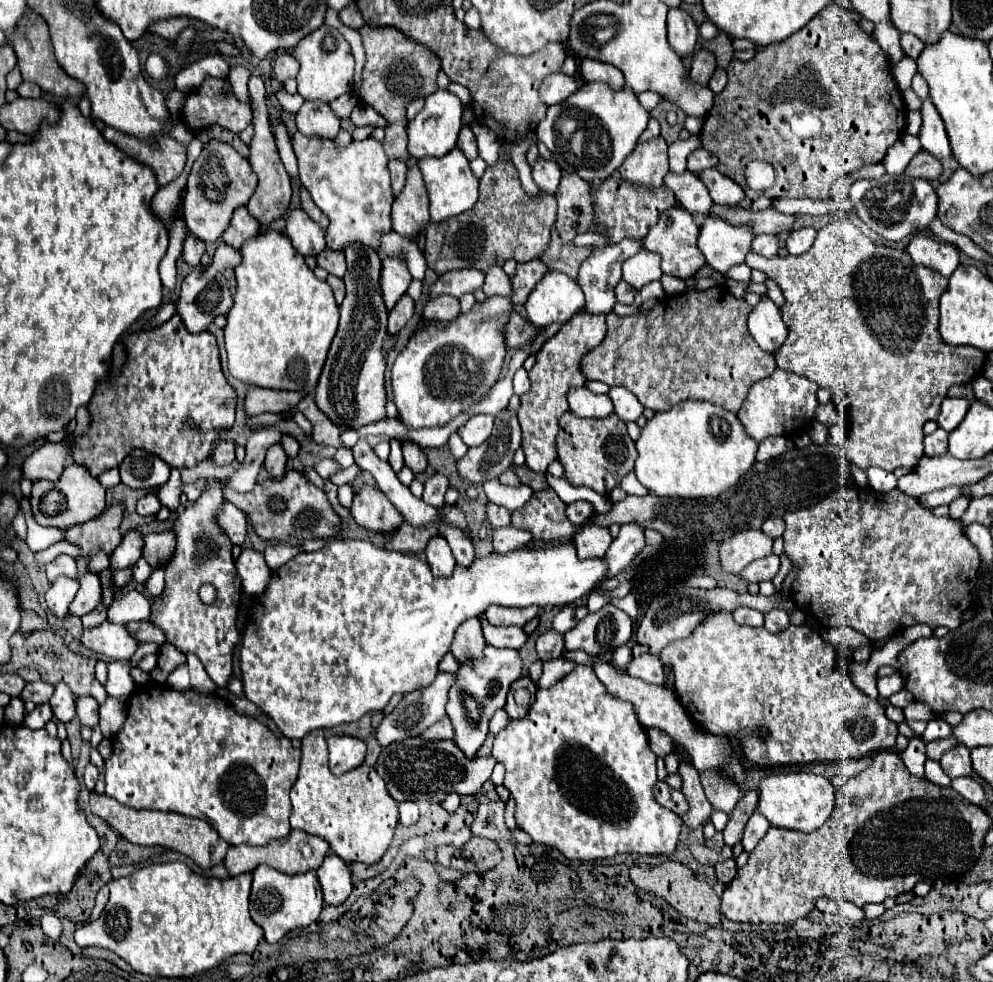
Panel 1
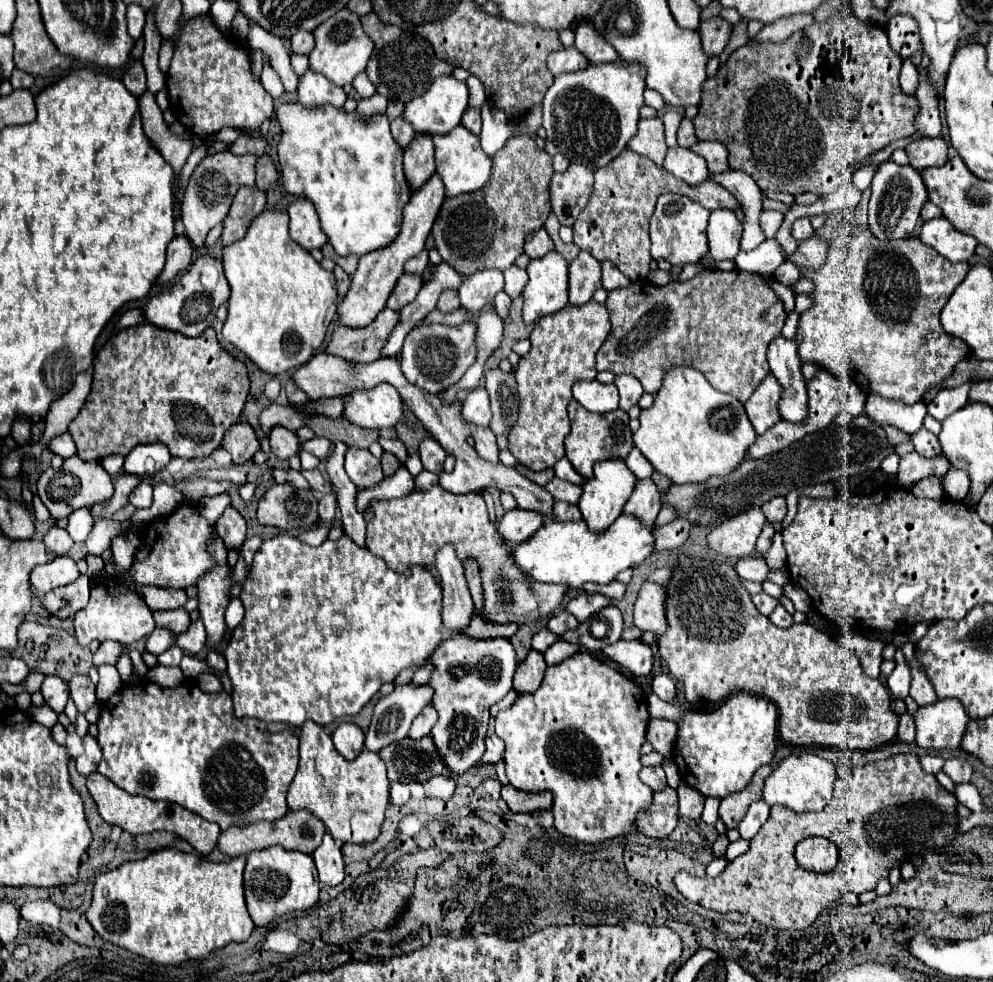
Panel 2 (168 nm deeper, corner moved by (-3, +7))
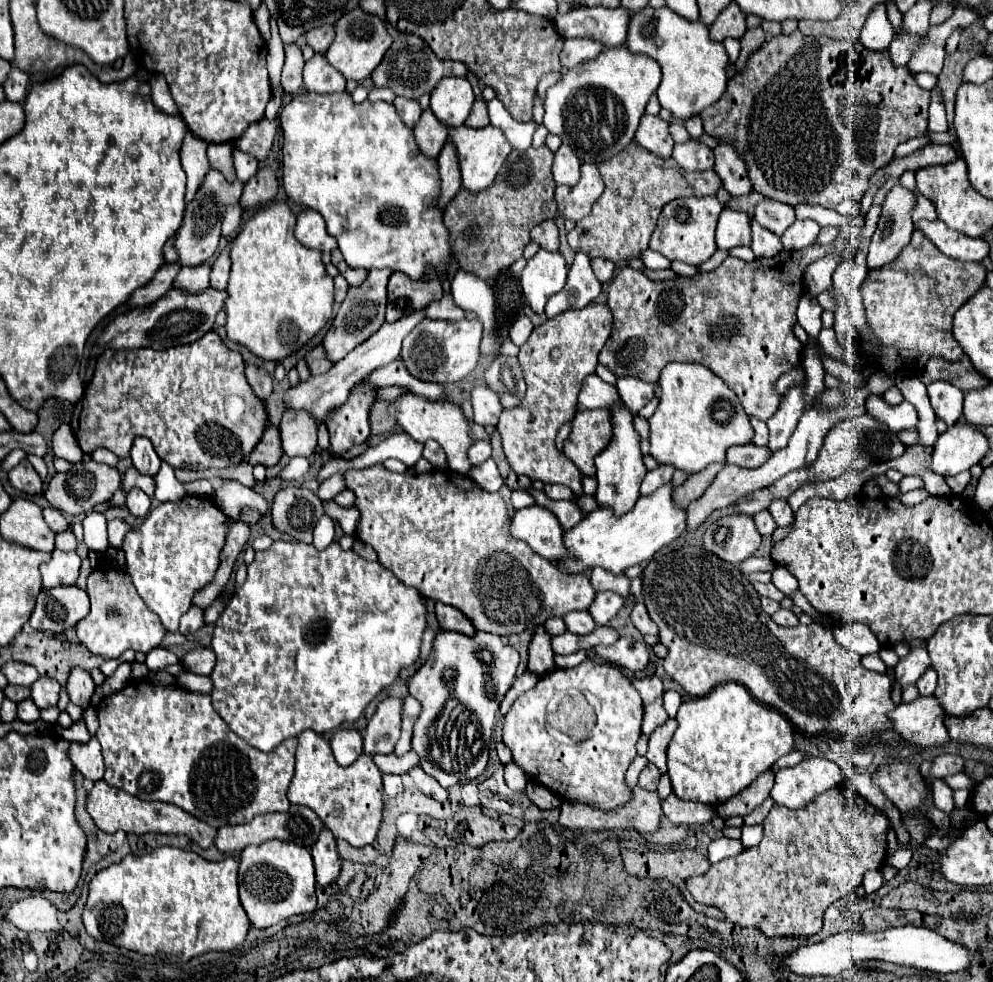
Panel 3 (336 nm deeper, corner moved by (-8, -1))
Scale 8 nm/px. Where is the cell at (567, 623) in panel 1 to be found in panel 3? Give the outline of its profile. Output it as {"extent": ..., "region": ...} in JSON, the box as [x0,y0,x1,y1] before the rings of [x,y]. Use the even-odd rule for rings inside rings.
{"extent":[588,591,632,625],"region":[[[602,591],[596,595],[596,599],[588,611],[592,613],[592,617],[596,619],[598,625],[606,625],[622,609],[622,605],[626,605],[630,599],[632,599],[632,595],[622,597],[614,591]]]}

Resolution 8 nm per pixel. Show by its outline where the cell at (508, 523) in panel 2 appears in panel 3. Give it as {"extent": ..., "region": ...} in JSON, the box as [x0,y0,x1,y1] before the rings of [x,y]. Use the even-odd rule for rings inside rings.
{"extent":[510,505,566,561],"region":[[[530,505],[516,511],[510,531],[514,539],[526,541],[534,551],[538,551],[538,555],[550,561],[558,561],[566,555],[566,545],[562,543],[564,529],[556,515],[546,507]]]}

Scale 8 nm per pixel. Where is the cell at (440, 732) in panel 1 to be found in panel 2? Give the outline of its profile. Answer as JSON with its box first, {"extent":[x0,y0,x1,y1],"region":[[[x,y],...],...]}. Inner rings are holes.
{"extent":[409,705,437,739],"region":[[[427,705],[419,717],[413,721],[411,729],[409,729],[409,737],[411,739],[421,739],[425,735],[429,735],[429,731],[433,729],[433,723],[437,723],[437,711],[433,705]]]}

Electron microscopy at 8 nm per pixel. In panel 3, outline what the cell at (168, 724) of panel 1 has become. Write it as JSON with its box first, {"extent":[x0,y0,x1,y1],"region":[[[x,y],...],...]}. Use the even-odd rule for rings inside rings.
{"extent":[96,679,296,829],"region":[[[130,679],[124,689],[100,701],[96,717],[100,723],[96,737],[102,743],[106,767],[104,781],[134,797],[172,803],[216,829],[222,825],[250,821],[256,813],[286,811],[290,805],[286,799],[286,789],[294,775],[296,739],[284,739],[270,753],[252,749],[228,729],[222,717],[214,711],[210,695],[188,693],[176,683],[162,685],[148,679]]]}

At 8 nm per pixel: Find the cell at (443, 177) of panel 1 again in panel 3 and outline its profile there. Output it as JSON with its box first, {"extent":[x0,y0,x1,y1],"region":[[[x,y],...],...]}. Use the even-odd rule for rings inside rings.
{"extent":[448,125,512,193],"region":[[[488,125],[488,127],[480,127],[480,129],[472,129],[472,127],[454,127],[448,133],[448,139],[454,141],[456,151],[458,151],[458,159],[460,159],[460,171],[462,171],[462,187],[478,193],[484,191],[492,185],[494,177],[498,175],[502,163],[506,161],[506,157],[512,151],[512,145],[508,143],[508,139],[504,137],[502,129]]]}

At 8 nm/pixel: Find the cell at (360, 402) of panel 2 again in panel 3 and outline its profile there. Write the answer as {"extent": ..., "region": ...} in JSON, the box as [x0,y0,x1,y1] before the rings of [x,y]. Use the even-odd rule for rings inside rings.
{"extent":[388,395,488,475],"region":[[[404,395],[404,397],[400,397],[400,399],[396,399],[396,401],[392,401],[392,407],[388,409],[390,411],[390,415],[394,415],[396,419],[398,419],[398,423],[400,423],[400,427],[412,437],[412,439],[416,439],[416,441],[420,441],[420,443],[424,443],[426,439],[436,439],[440,445],[442,445],[442,449],[444,449],[444,453],[446,453],[446,457],[448,457],[448,467],[452,469],[452,471],[456,471],[456,473],[462,473],[462,475],[466,475],[468,473],[468,469],[470,469],[470,463],[468,463],[468,447],[474,443],[474,441],[478,441],[478,439],[486,439],[488,441],[488,433],[484,431],[484,427],[482,425],[478,425],[478,423],[470,423],[466,417],[464,417],[464,413],[462,413],[462,409],[460,409],[460,405],[456,405],[456,403],[452,403],[452,401],[446,401],[446,403],[432,403],[432,401],[428,401],[428,399],[418,399],[418,395]]]}

